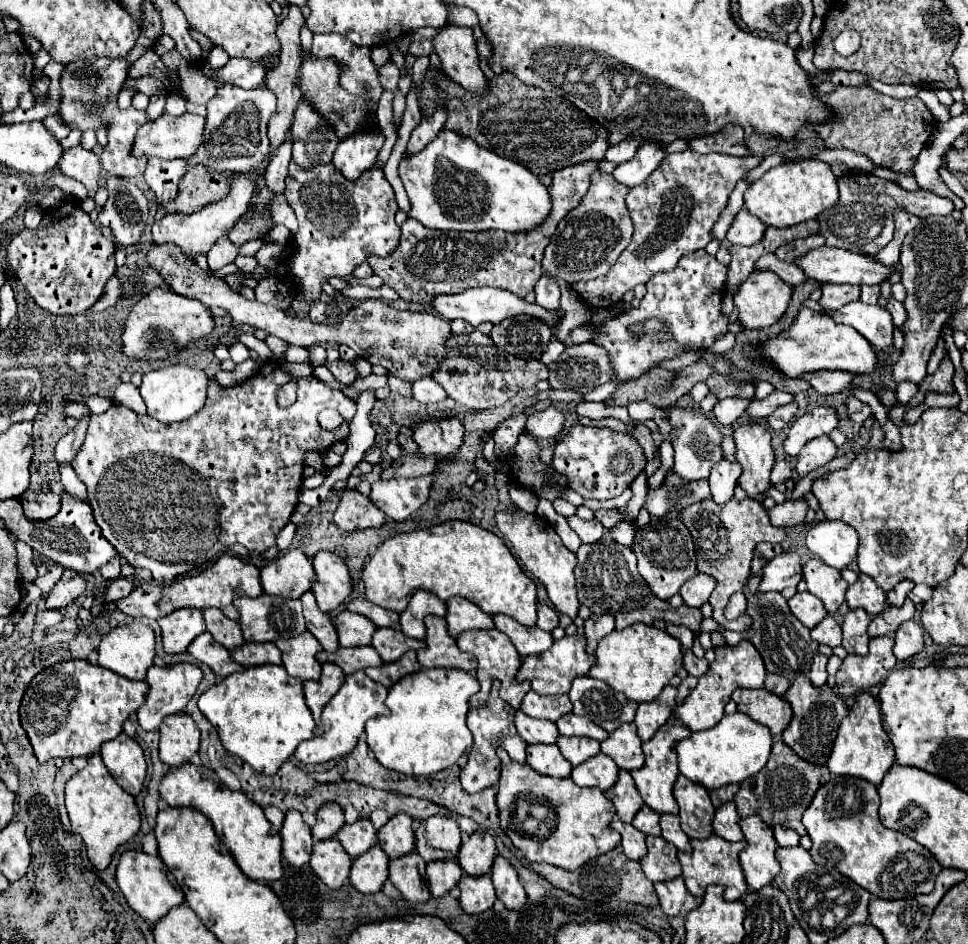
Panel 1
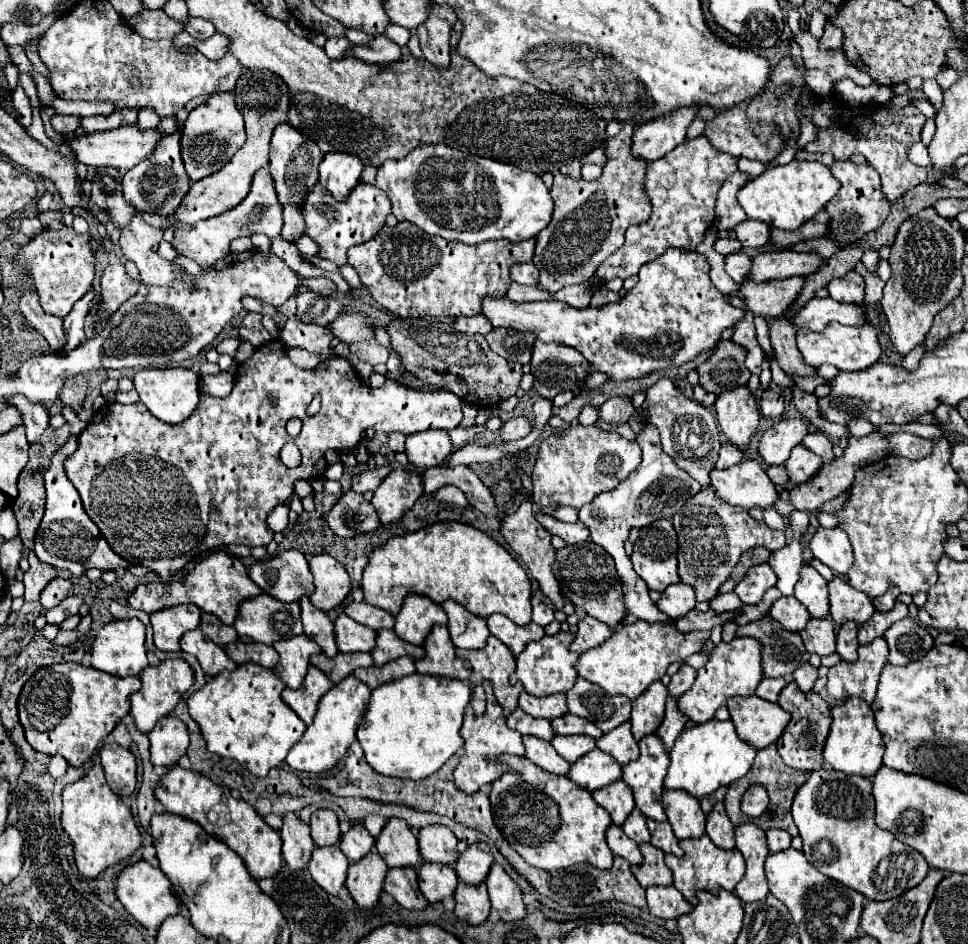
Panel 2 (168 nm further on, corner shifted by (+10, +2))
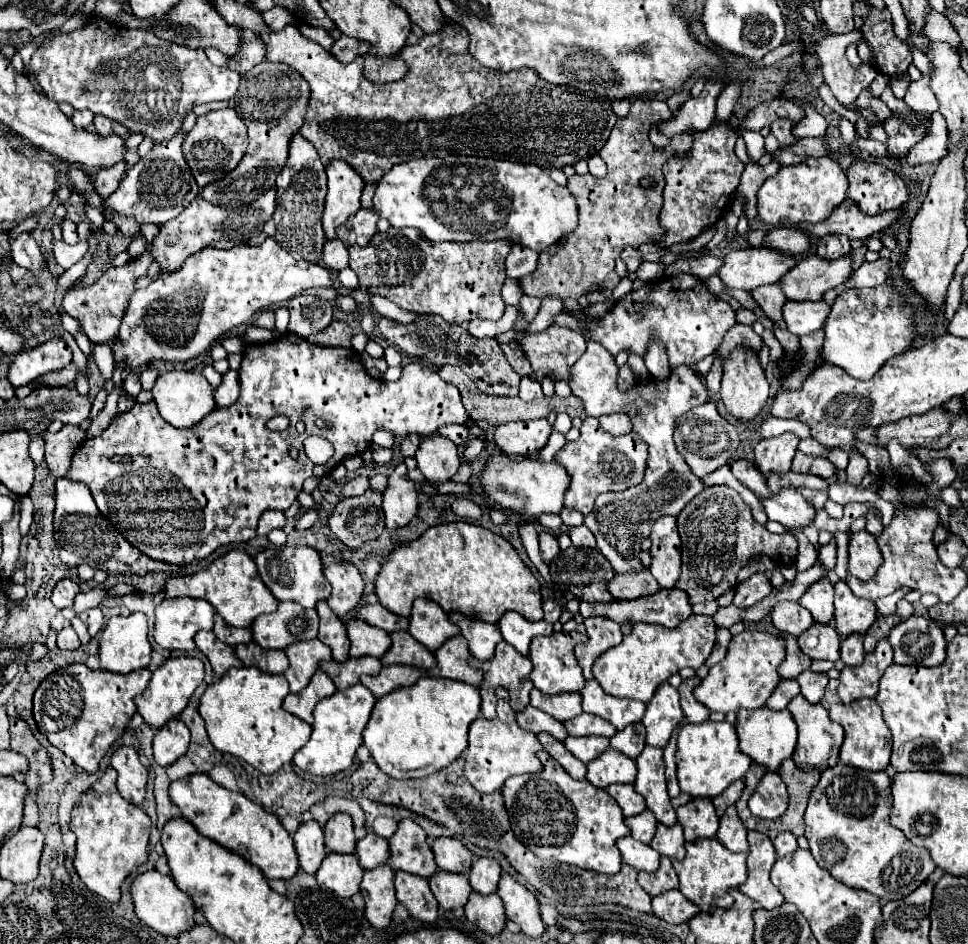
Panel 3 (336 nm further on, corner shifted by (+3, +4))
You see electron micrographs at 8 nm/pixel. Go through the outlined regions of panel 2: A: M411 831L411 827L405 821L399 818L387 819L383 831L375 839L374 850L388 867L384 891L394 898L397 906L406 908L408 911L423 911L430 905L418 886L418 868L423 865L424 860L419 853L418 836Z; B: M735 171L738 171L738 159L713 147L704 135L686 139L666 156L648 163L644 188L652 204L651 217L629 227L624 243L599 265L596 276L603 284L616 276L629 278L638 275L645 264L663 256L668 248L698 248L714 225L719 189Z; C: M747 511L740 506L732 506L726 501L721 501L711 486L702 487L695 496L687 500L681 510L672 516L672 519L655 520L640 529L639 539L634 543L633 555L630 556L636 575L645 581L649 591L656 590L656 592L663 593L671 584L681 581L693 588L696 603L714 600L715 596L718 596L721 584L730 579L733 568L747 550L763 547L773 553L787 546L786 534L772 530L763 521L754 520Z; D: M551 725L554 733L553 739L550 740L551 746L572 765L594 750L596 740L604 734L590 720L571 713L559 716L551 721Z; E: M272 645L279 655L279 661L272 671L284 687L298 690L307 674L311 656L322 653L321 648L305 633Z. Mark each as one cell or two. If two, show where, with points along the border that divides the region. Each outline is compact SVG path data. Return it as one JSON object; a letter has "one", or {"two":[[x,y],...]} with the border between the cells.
{"A":{"two":[[388,868],[409,866],[417,869]]},"B":"one","C":{"two":[[672,519],[671,523],[676,533],[675,555],[680,580]]},"D":{"two":[[554,735],[584,734],[589,735],[595,741]]},"E":"one"}

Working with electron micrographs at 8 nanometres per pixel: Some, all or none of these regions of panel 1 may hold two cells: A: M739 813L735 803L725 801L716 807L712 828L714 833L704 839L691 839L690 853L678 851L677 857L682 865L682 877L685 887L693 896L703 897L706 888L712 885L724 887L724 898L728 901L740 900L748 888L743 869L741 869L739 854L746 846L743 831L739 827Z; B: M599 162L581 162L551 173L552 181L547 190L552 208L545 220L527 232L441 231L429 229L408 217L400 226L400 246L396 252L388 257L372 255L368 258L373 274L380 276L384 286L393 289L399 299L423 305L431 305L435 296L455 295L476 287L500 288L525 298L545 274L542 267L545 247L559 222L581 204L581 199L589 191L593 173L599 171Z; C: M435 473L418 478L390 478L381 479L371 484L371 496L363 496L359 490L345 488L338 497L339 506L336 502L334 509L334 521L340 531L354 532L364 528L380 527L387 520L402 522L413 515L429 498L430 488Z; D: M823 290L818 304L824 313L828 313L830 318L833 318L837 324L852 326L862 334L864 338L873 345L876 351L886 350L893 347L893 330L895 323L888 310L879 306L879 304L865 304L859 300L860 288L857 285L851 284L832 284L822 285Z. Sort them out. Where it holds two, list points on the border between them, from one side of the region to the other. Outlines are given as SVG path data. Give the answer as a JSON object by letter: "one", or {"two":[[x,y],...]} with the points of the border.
{"A":{"two":[[714,833],[726,841],[743,839]]},"B":"one","C":{"two":[[369,497],[370,501],[387,519]]},"D":{"two":[[858,300],[849,301],[840,308],[828,313]]}}

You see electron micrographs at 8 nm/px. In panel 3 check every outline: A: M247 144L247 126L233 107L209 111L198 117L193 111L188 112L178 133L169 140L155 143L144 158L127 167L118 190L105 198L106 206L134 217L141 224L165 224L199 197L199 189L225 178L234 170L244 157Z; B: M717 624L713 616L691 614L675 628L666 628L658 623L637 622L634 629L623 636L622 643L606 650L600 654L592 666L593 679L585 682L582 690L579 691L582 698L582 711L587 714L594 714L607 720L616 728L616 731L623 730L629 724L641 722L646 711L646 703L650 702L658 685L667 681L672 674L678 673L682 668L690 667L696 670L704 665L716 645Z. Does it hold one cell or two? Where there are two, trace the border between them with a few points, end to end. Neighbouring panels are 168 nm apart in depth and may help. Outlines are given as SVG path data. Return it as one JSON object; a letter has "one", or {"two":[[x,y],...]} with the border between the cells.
{"A":{"two":[[197,117],[195,124],[185,135],[181,147],[182,156],[199,188]]},"B":{"two":[[593,679],[607,693],[615,697],[629,697],[645,703]]}}

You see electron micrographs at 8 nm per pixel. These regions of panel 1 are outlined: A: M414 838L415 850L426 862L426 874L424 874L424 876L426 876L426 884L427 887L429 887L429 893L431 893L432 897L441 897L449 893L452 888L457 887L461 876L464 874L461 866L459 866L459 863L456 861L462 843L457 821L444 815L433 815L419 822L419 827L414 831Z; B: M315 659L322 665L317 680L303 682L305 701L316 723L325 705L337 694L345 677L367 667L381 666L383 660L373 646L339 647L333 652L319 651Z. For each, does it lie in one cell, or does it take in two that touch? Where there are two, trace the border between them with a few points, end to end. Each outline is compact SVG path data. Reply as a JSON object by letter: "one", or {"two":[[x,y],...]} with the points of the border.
{"A":{"two":[[455,860],[436,859],[426,863]]},"B":{"two":[[321,664],[324,661],[332,661],[340,667],[345,675]]}}

